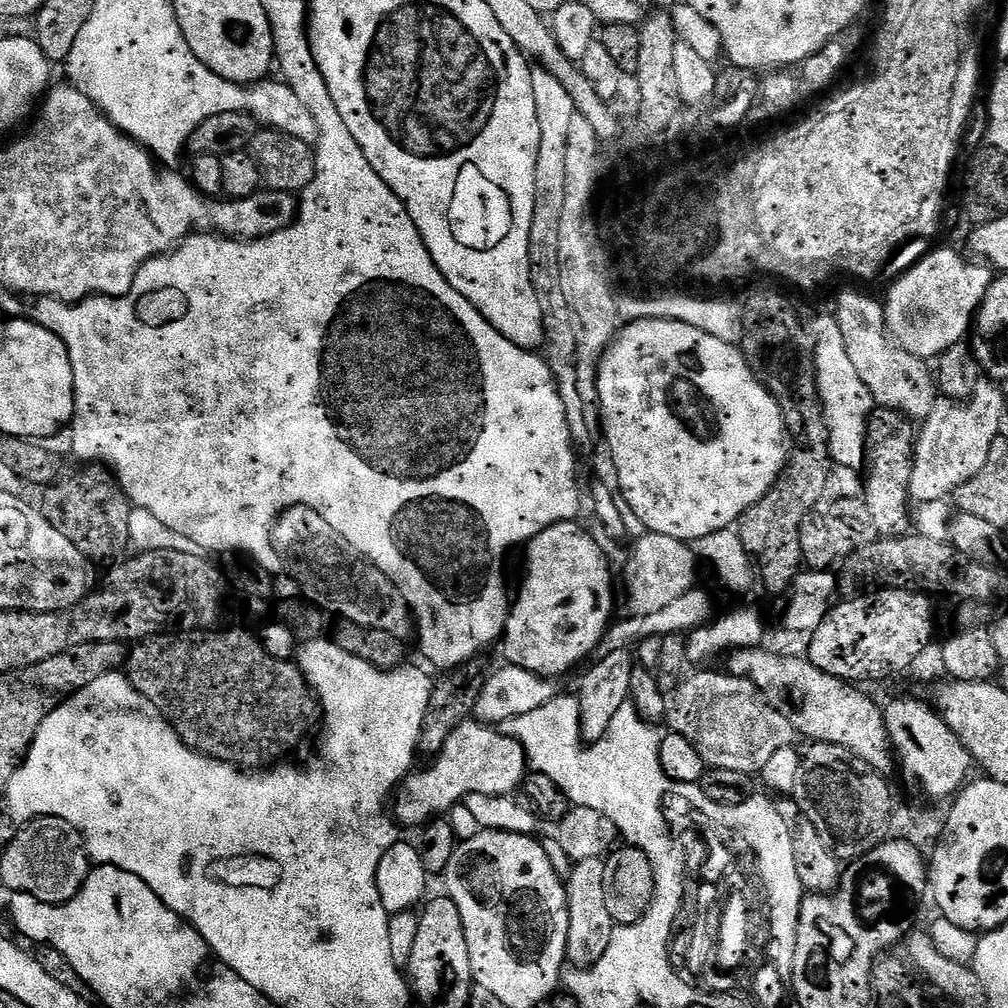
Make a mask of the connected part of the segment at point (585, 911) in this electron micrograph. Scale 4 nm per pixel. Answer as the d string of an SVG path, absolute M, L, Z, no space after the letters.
M594 857L577 861L566 878L570 934L567 942L567 961L578 970L587 970L601 960L610 946L616 925L607 909L605 896L605 859Z

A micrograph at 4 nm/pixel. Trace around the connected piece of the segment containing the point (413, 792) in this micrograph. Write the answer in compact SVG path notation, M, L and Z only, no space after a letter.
M472 718L458 726L450 738L446 738L446 746L442 746L440 753L429 764L432 764L429 768L405 776L395 793L394 816L401 825L426 824L441 814L448 814L466 796L506 796L515 793L515 788L517 791L523 785L528 768L522 745L514 738L502 735L495 727Z

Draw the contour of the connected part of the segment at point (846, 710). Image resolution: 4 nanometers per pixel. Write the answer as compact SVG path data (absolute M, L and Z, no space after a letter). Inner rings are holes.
M757 646L755 648L741 648L727 657L728 666L726 672L729 676L737 676L748 680L764 695L764 701L782 718L790 722L790 726L796 728L801 737L809 736L807 739L821 744L833 744L850 750L862 762L866 762L877 772L887 773L887 768L894 764L894 753L890 747L886 722L884 721L884 708L876 705L864 692L859 692L859 687L853 686L849 681L839 680L814 666L803 655L783 656L780 652L767 652L767 647Z

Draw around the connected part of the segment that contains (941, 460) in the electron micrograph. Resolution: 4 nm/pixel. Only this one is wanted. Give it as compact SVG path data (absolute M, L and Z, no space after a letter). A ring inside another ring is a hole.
M987 378L976 383L976 389L966 400L938 398L928 409L928 416L918 428L916 450L912 458L912 477L908 491L917 505L951 497L956 489L962 487L990 458L990 446L1001 435L1004 424L1004 396L1000 393L1001 385Z

